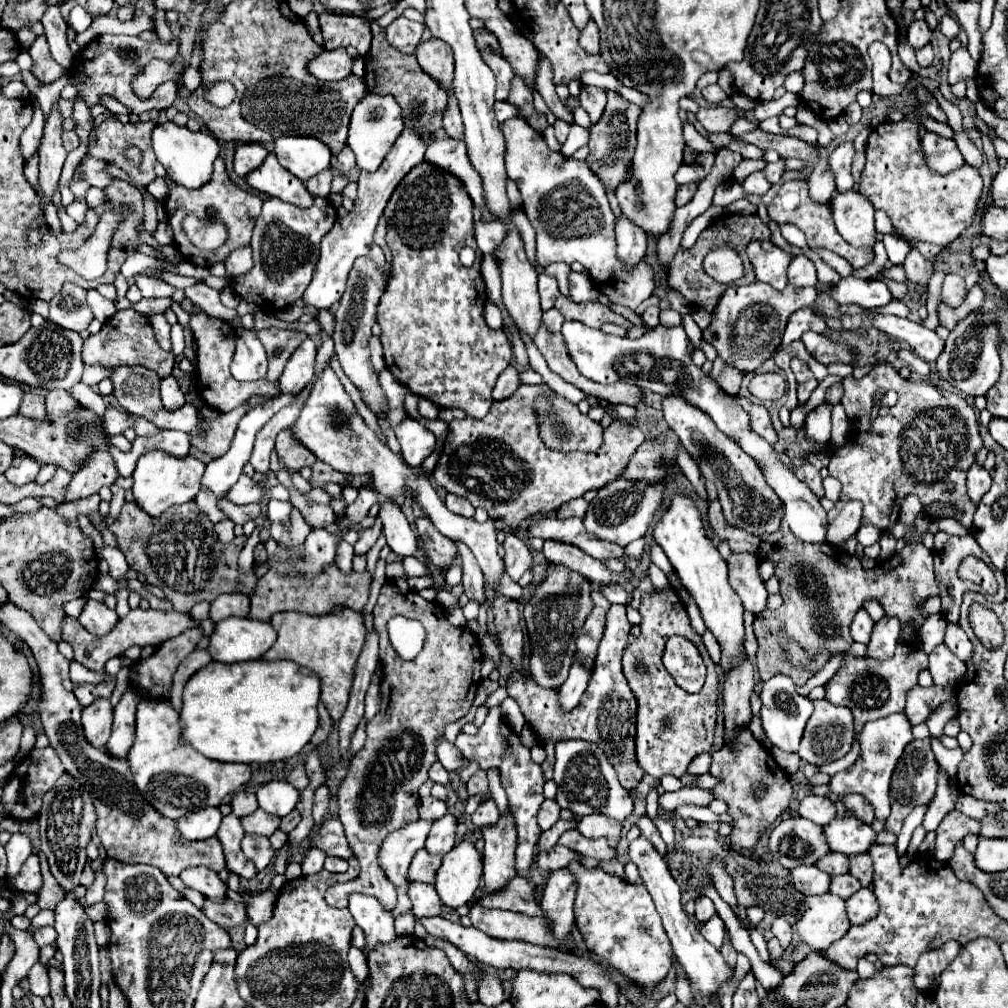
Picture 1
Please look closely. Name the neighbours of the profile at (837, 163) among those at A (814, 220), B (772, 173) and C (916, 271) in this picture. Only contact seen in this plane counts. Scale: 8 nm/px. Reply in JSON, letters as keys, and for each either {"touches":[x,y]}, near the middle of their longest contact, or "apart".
{"A":"apart","B":"apart","C":"apart"}

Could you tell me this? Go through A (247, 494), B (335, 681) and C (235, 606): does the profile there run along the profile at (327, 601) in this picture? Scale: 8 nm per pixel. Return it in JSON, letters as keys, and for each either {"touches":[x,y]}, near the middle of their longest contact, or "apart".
{"A":"apart","B":{"touches":[299,612]},"C":{"touches":[249,606]}}

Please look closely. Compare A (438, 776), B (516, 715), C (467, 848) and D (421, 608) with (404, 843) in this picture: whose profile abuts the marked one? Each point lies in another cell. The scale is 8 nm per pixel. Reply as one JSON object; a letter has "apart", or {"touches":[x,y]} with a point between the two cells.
{"A":"apart","B":"apart","C":"apart","D":{"touches":[383,870]}}

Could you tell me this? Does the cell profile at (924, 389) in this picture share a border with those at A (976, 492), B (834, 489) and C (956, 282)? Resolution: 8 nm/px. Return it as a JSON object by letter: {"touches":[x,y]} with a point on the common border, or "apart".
{"A":{"touches":[966,485]},"B":{"touches":[840,482]},"C":"apart"}

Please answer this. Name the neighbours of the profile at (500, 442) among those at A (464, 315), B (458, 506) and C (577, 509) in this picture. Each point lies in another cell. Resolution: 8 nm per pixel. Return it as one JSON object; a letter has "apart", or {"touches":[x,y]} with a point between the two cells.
{"A":{"touches":[484,415]},"B":{"touches":[463,497]},"C":{"touches":[567,502]}}

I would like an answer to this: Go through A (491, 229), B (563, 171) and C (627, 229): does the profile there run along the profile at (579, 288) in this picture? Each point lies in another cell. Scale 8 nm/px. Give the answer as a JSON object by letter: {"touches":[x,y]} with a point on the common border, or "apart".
{"A":"apart","B":{"touches":[595,284]},"C":"apart"}

